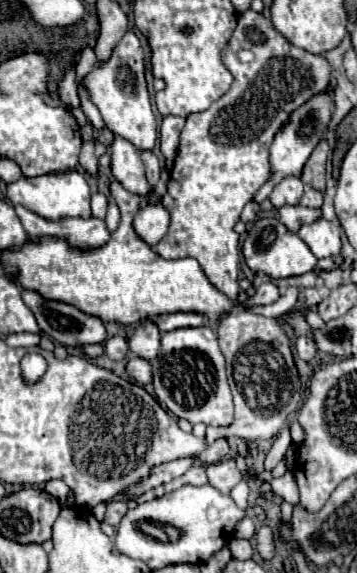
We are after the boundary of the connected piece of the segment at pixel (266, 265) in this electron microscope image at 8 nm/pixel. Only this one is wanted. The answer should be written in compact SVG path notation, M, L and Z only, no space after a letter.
M277 218L255 220L247 230L247 238L245 238L241 250L243 250L247 266L253 272L265 272L271 278L299 276L299 274L311 272L317 264L317 258L307 248L307 244L295 232L289 232Z

